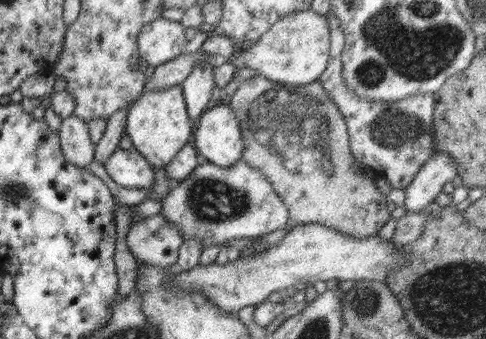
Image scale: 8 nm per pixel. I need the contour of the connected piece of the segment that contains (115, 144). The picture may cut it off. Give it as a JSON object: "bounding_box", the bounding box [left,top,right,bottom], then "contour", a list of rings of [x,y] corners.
{"bounding_box":[95,107,128,165],"contour":[[[128,107],[121,108],[106,119],[104,134],[95,146],[95,161],[105,165],[111,154],[120,148],[119,142],[126,129],[127,114]]]}

